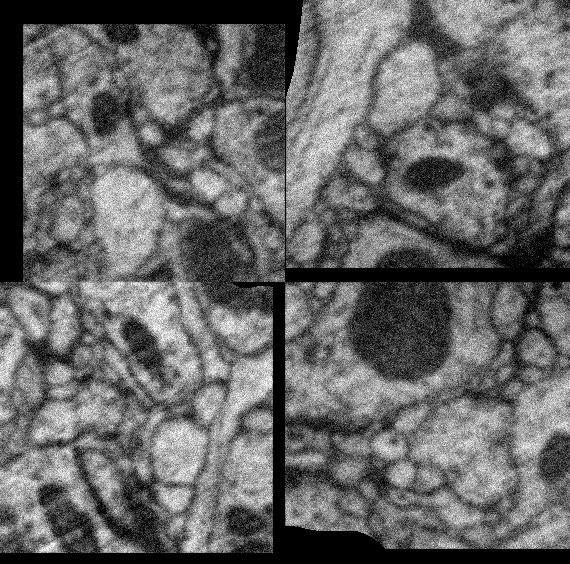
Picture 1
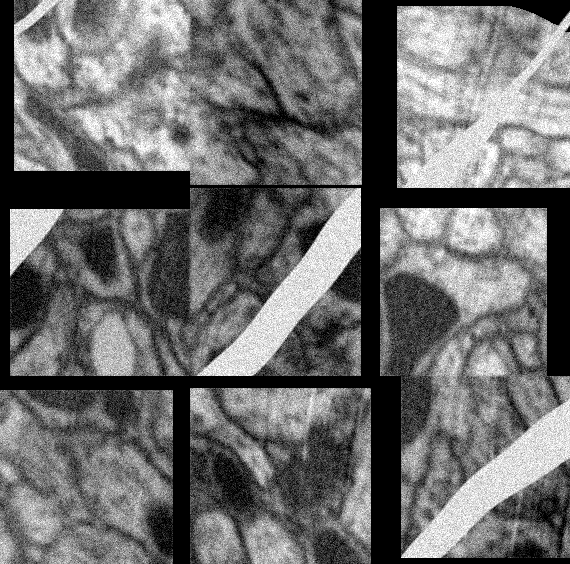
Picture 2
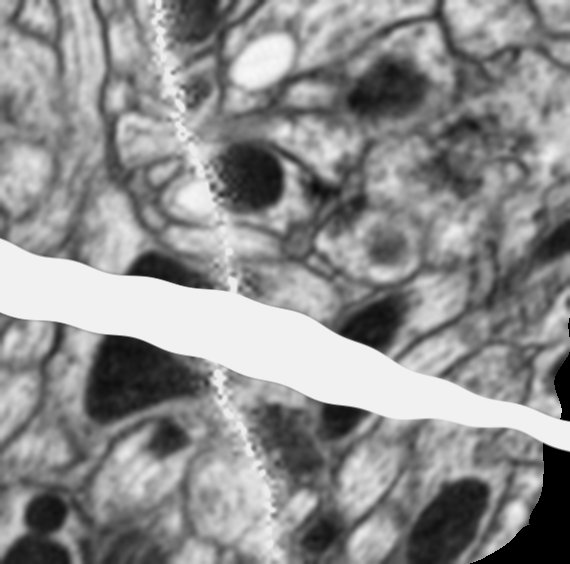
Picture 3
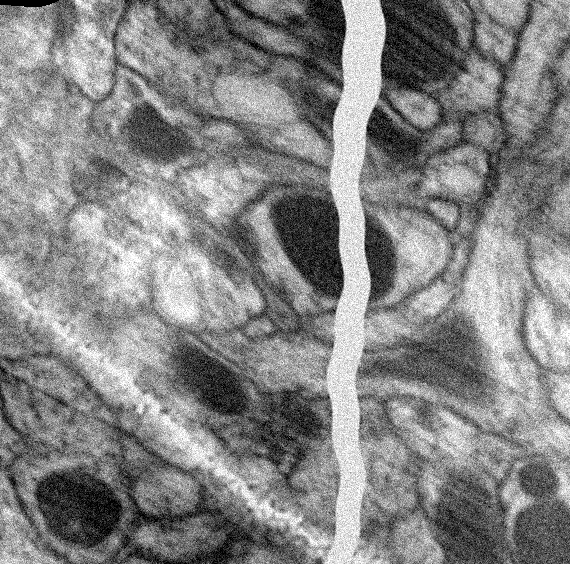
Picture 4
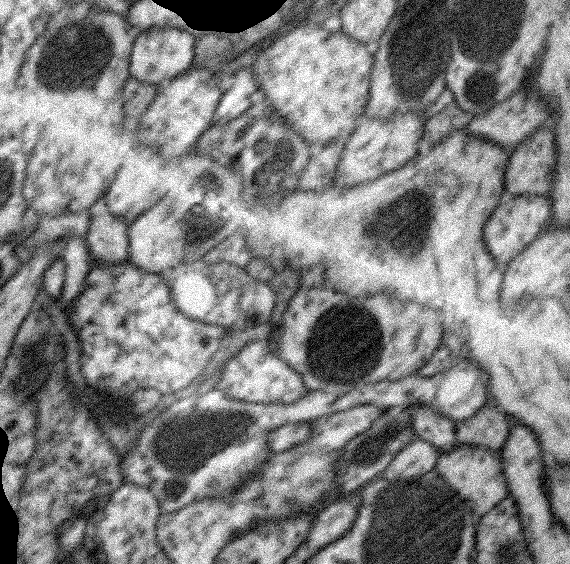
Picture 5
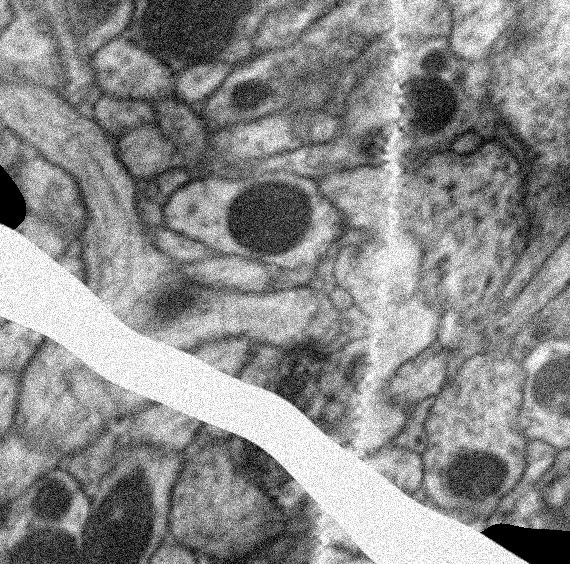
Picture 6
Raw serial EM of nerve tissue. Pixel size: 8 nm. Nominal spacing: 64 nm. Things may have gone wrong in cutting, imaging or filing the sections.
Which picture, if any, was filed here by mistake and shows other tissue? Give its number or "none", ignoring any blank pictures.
1

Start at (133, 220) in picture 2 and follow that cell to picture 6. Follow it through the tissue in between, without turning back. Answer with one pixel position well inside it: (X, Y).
(198, 84)

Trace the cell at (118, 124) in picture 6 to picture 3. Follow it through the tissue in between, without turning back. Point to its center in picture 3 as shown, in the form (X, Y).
(121, 95)

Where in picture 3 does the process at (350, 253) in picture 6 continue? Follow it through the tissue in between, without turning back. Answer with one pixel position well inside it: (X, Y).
(365, 246)

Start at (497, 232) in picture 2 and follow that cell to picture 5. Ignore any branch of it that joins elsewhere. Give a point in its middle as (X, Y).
(511, 224)

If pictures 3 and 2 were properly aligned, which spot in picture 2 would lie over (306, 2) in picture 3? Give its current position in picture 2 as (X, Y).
(302, 15)

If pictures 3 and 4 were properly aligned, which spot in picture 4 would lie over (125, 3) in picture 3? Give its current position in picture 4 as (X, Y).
(479, 40)

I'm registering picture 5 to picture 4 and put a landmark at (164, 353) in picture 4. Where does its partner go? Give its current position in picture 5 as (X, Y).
(167, 241)

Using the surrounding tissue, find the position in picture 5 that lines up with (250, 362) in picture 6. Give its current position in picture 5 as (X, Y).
(329, 168)

